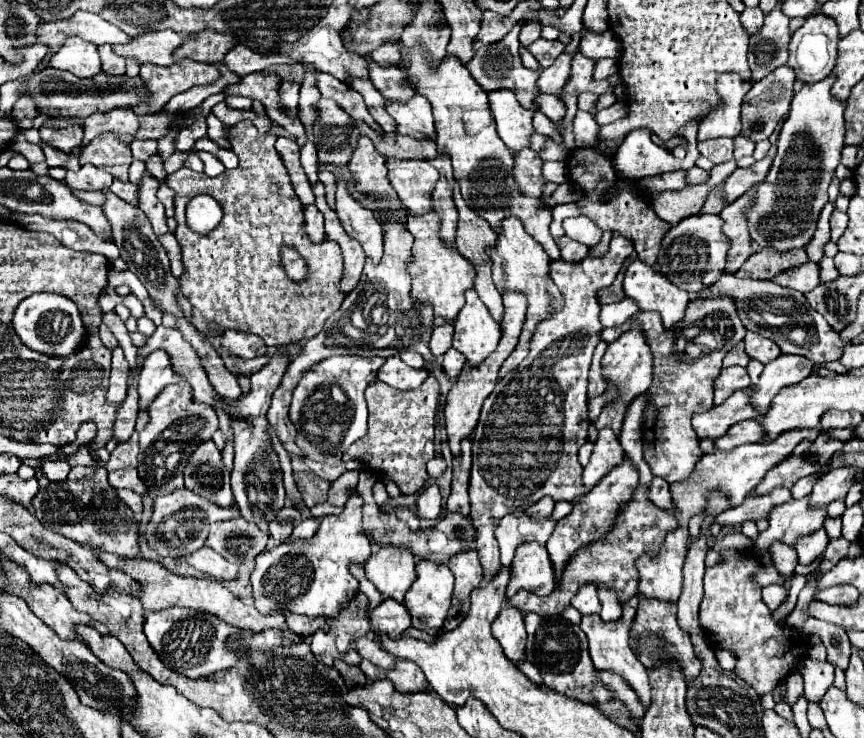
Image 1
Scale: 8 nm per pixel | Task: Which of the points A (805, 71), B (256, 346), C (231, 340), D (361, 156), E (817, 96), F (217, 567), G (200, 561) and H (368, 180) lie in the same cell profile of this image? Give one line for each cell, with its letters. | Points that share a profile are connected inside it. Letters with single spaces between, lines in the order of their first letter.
A
B C
D H
E
F G

